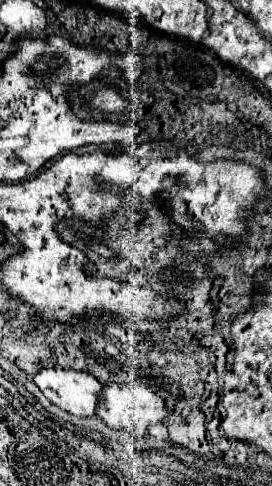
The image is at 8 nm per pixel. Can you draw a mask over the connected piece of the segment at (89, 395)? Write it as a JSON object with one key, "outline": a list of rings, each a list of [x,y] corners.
{"outline":[[[47,368],[35,374],[33,382],[57,408],[81,418],[97,416],[99,398],[103,398],[103,384],[91,374]]]}

